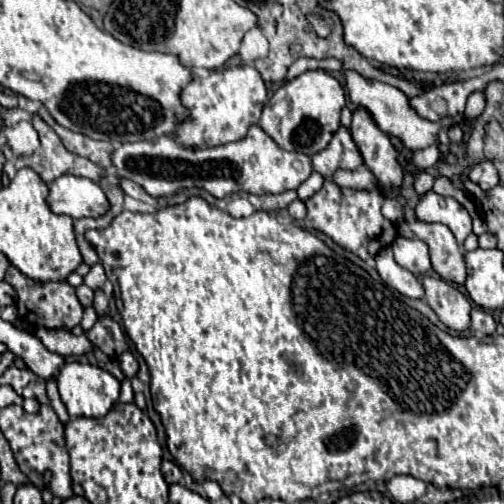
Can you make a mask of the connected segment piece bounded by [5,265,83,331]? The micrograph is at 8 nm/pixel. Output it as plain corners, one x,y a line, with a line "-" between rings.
9,267
5,281
15,289
17,293
17,309
25,311
25,315
35,321
37,327
51,327
51,329
65,329
71,331
75,325
81,323
83,307
77,301
75,289
69,283
57,283
57,285
33,285
17,267

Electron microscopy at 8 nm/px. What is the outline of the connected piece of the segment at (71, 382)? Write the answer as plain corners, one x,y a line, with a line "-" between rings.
65,363
59,377
57,377
57,385
59,385
59,393
61,393
61,401
65,403
67,411
71,417
91,417
91,419
101,419
109,413
109,409
119,401
119,381
89,363

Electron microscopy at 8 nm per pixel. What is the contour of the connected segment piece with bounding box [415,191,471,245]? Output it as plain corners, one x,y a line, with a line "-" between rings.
427,191
417,201
415,213
419,221
447,225
459,245
463,245
465,237
471,233
471,217
455,197
443,197
435,191

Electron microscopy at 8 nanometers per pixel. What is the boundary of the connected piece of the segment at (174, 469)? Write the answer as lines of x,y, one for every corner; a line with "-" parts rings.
170,460
162,461
161,473
169,485
173,485
173,483
179,483
179,481
181,481
181,477
183,477
183,473
181,473
179,465
175,465
175,463

